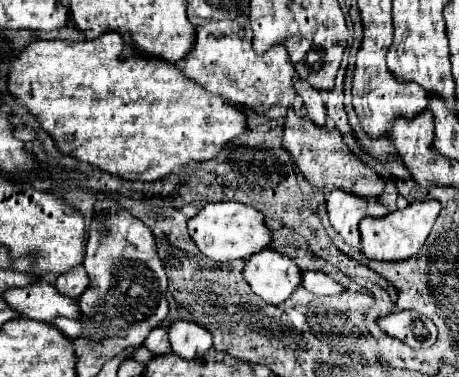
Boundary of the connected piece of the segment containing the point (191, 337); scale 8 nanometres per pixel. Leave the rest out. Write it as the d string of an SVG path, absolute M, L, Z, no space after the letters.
M175 321L167 329L171 351L183 359L197 359L211 349L211 333L189 321Z

